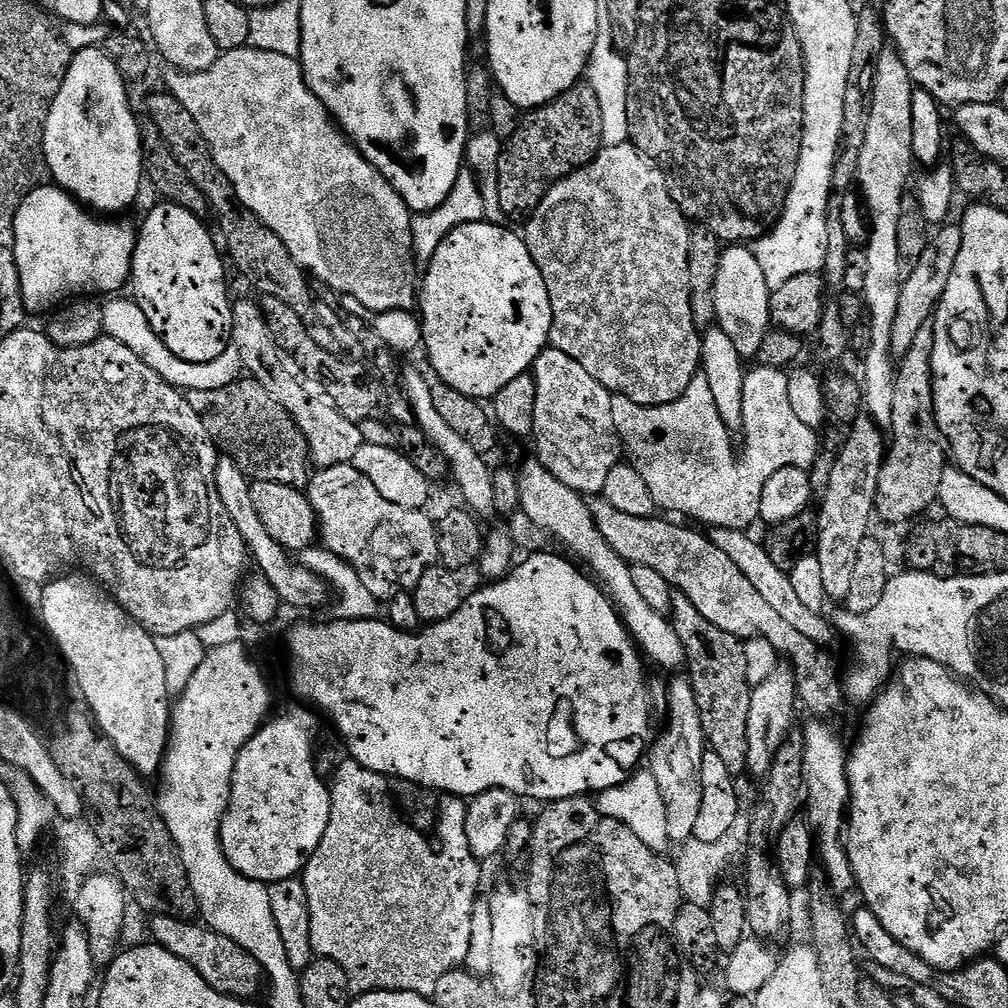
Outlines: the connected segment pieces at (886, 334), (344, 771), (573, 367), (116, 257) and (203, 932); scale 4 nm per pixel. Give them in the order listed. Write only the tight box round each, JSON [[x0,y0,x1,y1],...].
[[856,50,914,430],[302,758,480,998],[530,346,622,493],[10,186,138,314],[151,915,262,1001]]

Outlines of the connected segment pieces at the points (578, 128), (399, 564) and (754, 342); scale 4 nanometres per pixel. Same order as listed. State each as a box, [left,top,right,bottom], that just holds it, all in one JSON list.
[[498,82,603,218],[306,464,437,601],[714,246,773,358]]

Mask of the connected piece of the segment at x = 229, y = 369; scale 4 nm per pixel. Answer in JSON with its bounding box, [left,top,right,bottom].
[103,298,244,393]

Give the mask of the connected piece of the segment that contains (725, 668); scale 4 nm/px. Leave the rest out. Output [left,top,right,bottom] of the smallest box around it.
[670,591,753,778]

